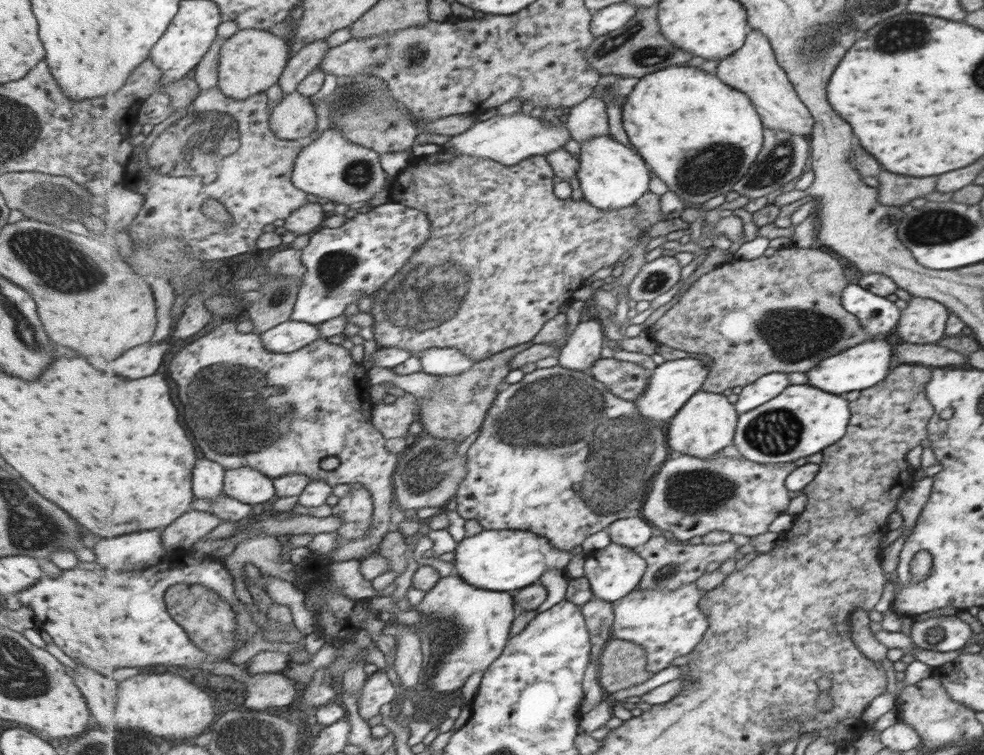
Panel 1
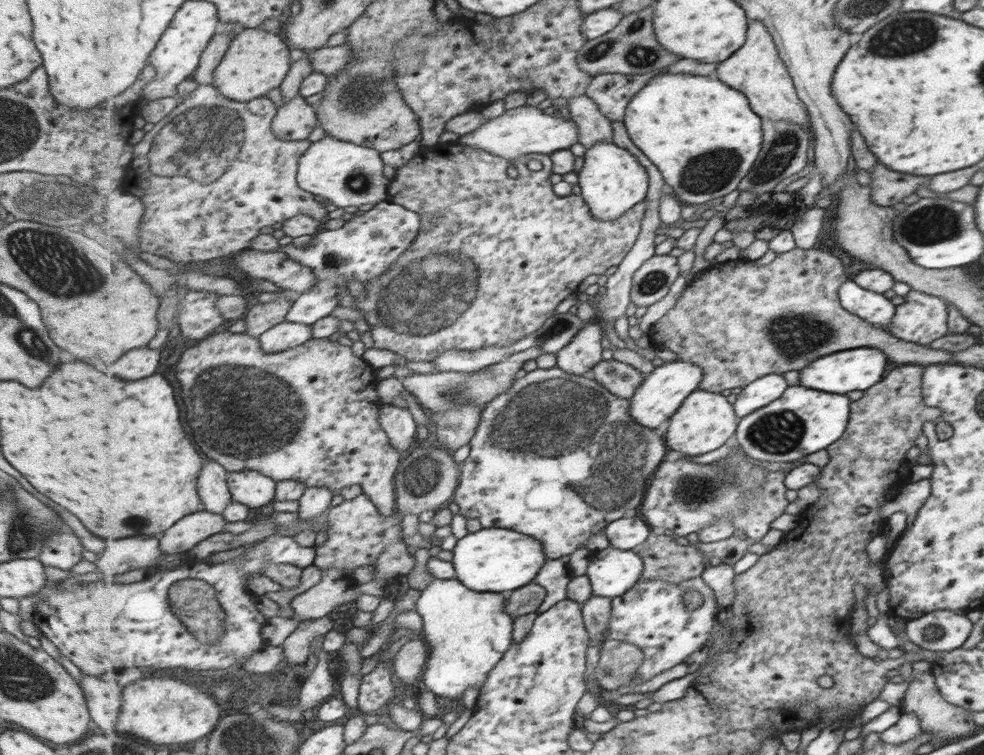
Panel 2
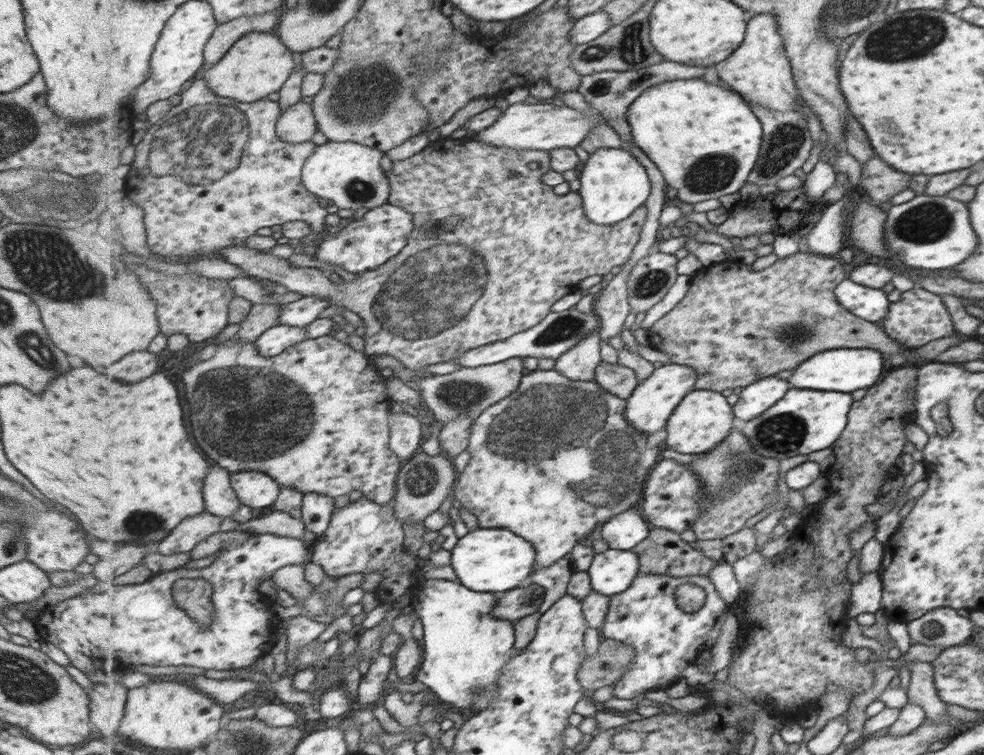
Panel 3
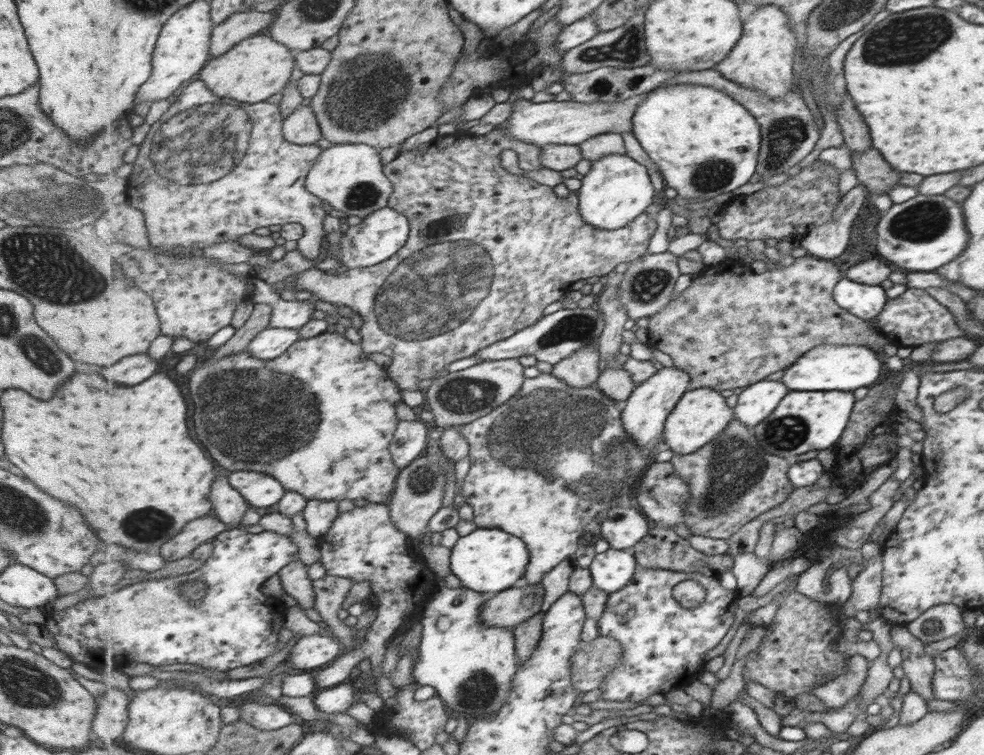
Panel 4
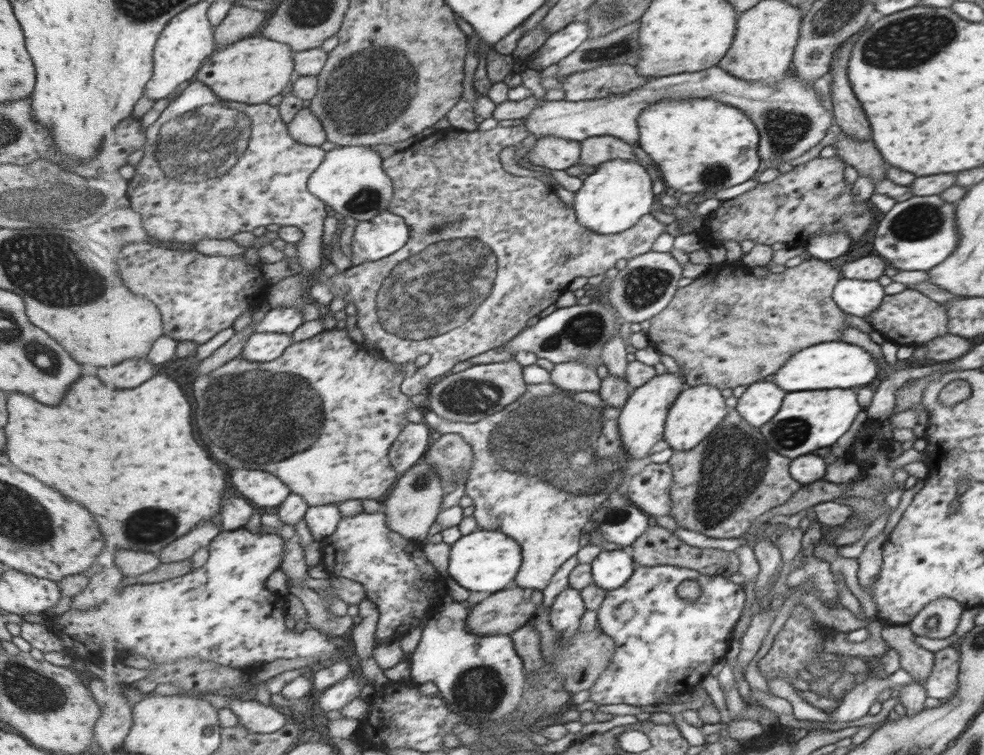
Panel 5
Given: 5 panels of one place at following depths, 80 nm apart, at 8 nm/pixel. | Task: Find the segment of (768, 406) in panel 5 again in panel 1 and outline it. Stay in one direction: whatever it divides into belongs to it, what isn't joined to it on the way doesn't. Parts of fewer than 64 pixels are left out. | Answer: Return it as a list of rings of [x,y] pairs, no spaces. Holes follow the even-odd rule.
[[[772,372],[762,376],[759,380],[742,387],[736,402],[737,412],[745,414],[762,404],[768,403],[771,398],[777,396],[789,382],[787,374],[782,372]]]

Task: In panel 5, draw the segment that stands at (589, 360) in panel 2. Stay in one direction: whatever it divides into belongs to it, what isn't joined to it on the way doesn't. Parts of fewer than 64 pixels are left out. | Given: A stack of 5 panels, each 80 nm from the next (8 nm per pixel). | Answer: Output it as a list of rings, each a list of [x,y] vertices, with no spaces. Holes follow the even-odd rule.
[[[581,361],[564,362],[554,365],[551,371],[552,381],[566,391],[598,391],[602,378],[597,374],[597,367]]]

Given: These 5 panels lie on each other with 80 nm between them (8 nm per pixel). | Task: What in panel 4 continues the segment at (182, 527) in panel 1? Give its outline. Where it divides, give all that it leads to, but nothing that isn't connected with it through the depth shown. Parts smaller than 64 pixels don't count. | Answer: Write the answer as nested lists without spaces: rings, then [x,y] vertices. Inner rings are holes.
[[[207,515],[199,520],[193,520],[193,524],[189,524],[189,528],[185,528],[185,530],[165,542],[160,548],[159,554],[163,555],[168,562],[185,558],[185,556],[189,557],[198,546],[231,529],[243,529],[243,531],[251,534],[263,531],[259,524],[253,524],[253,526],[227,524],[218,517]]]

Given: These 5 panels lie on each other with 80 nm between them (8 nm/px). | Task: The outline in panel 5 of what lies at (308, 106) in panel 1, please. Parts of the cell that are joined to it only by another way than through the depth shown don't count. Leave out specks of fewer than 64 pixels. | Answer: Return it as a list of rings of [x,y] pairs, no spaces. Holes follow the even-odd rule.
[[[311,109],[301,110],[288,124],[289,134],[301,144],[309,146],[321,146],[328,141],[328,133],[324,124]]]

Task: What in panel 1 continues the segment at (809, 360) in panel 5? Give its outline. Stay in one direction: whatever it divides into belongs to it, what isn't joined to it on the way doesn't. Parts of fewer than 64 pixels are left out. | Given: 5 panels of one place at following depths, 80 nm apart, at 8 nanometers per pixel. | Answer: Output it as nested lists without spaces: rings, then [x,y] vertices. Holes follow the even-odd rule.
[[[863,341],[857,344],[857,348],[849,348],[845,352],[837,353],[837,356],[824,358],[817,368],[810,368],[813,372],[805,372],[809,378],[809,384],[815,388],[825,388],[825,392],[863,391],[864,388],[873,387],[877,383],[883,382],[889,372],[889,362],[891,362],[891,346],[887,341]]]

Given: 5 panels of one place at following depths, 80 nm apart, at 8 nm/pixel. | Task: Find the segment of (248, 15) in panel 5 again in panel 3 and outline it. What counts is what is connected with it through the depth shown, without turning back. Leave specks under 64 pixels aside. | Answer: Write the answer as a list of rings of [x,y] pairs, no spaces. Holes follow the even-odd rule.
[[[266,12],[259,16],[241,16],[231,22],[219,24],[205,49],[205,62],[200,74],[203,76],[206,70],[215,66],[243,36],[251,32],[269,32],[280,24],[280,19],[281,16]]]

